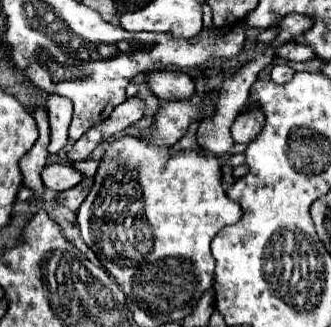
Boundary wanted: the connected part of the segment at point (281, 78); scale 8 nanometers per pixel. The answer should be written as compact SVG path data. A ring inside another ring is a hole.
M277 64L277 66L271 70L271 78L273 78L275 82L279 82L279 84L289 82L289 78L291 78L293 74L295 74L295 70L289 68L287 64Z

